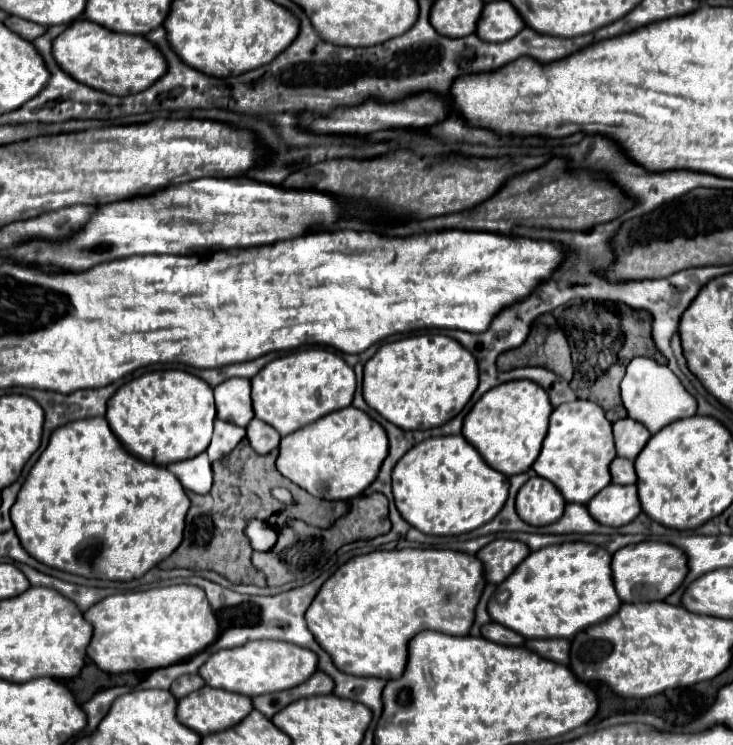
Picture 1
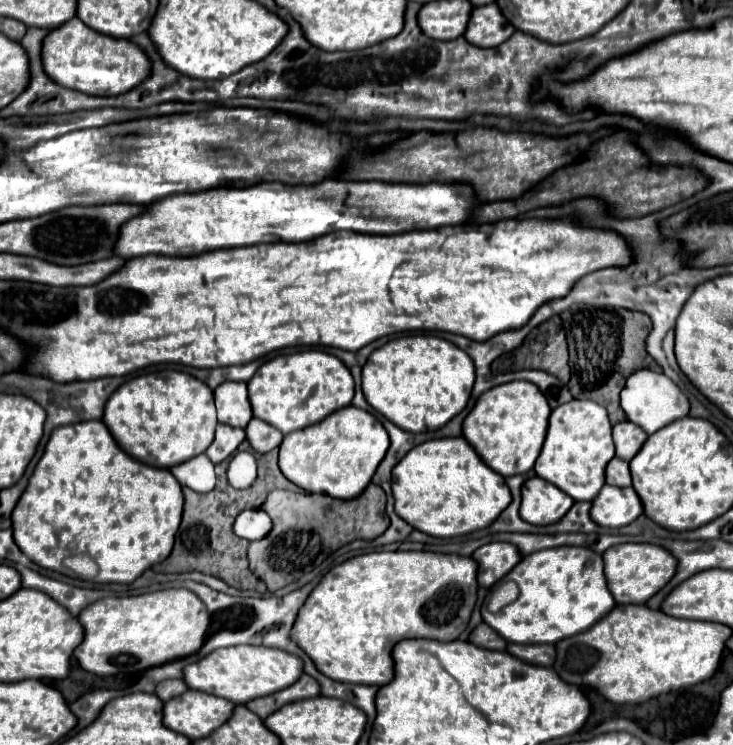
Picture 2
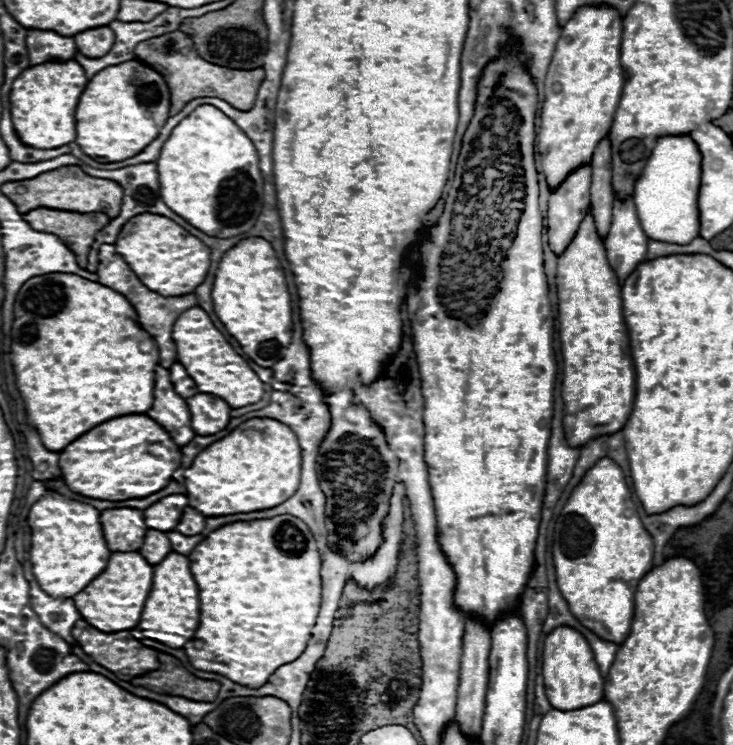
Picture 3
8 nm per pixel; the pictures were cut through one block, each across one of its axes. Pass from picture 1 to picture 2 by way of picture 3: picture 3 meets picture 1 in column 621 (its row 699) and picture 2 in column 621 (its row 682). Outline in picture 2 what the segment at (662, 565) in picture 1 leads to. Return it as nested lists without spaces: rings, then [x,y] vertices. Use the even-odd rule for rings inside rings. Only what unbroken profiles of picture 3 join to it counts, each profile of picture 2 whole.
[[[620,544],[604,552],[604,572],[608,588],[618,604],[646,604],[656,592],[660,592],[678,566],[678,560],[662,546],[656,544]]]

